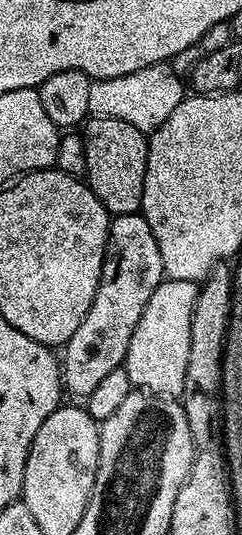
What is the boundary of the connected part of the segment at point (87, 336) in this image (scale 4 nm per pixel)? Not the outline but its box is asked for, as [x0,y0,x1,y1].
[61,212,165,399]

